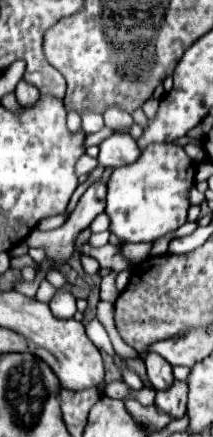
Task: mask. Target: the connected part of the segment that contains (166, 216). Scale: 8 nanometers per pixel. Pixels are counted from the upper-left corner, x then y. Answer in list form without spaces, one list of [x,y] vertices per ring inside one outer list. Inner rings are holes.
[[[150,144],[150,148],[146,148],[146,152],[142,152],[136,162],[116,168],[112,178],[108,180],[106,214],[110,216],[110,232],[116,234],[120,242],[132,244],[132,242],[154,242],[166,232],[180,228],[186,222],[186,214],[190,206],[188,190],[194,184],[194,176],[196,176],[196,164],[186,156],[182,146]]]

